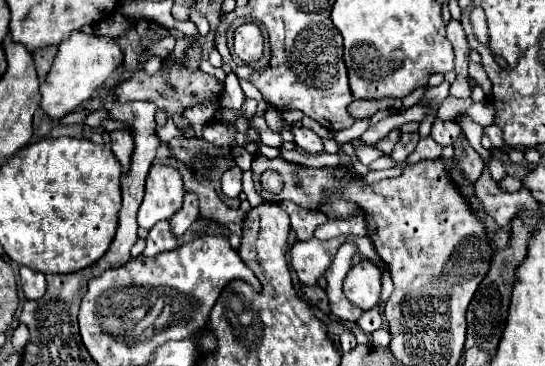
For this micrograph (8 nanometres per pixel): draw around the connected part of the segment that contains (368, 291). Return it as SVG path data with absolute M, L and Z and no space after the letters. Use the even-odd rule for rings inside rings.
M364 260L360 266L354 266L344 280L346 298L364 312L372 310L380 302L380 292L380 270L368 260Z

